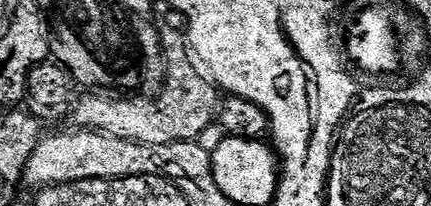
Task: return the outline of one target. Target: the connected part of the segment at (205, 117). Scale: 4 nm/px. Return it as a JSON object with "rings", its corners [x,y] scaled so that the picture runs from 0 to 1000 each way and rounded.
{"rings":[[[383,121],[376,146],[376,214],[390,257],[390,379],[381,393],[381,437],[367,471],[197,451],[176,505],[174,607],[200,631],[230,631],[234,650],[253,650],[267,670],[327,689],[332,709],[452,689],[466,665],[462,650],[478,646],[483,607],[490,592],[494,607],[506,573],[503,422],[471,354],[464,364],[455,345],[457,306],[441,277],[432,238],[429,170],[420,150],[415,165],[404,131]]]}

